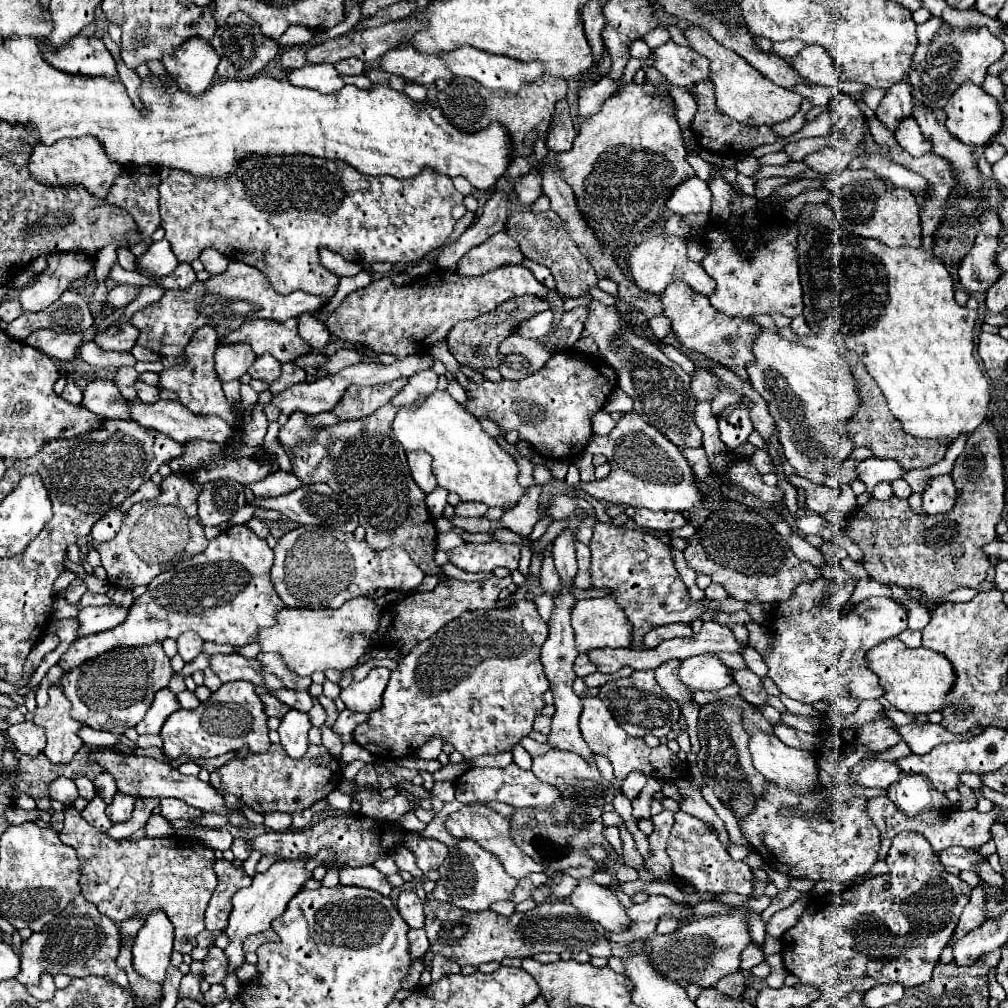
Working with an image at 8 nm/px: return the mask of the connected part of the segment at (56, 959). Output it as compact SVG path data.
M82 895L72 899L64 911L60 911L50 923L46 923L38 933L32 933L26 941L22 941L22 971L18 973L16 981L30 987L38 985L44 973L50 975L70 975L70 977L108 977L112 983L120 985L128 991L128 995L136 999L132 991L126 971L118 967L116 957L120 953L120 931L114 921L102 915L92 903L88 903Z

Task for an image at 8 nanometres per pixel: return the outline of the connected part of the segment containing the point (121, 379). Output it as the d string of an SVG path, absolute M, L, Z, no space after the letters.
M120 367L116 377L114 377L114 383L118 383L118 389L122 391L122 395L126 395L126 399L134 399L138 401L138 395L136 395L136 389L134 389L134 383L138 379L138 373L134 367Z

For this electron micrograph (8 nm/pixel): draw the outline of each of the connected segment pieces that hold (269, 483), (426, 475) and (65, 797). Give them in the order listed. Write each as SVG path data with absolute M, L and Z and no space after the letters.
M274 471L268 477L264 477L262 481L250 483L248 487L252 489L254 497L278 497L278 495L284 495L284 493L298 489L300 485L302 483L298 483L298 477L294 473Z
M424 451L407 453L410 475L414 477L416 485L428 495L436 489L436 479L432 473L432 457Z
M58 777L48 785L48 795L54 801L62 801L64 805L72 805L74 799L78 797L78 789L76 783L68 777Z

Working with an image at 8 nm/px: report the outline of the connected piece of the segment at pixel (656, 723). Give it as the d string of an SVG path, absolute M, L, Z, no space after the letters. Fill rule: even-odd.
M634 671L626 679L618 679L602 685L600 699L606 703L606 707L610 707L610 713L616 719L616 723L632 737L644 737L648 733L656 737L664 737L666 733L670 733L672 725L680 717L678 703L672 701L662 691L662 687L656 683L654 671Z

